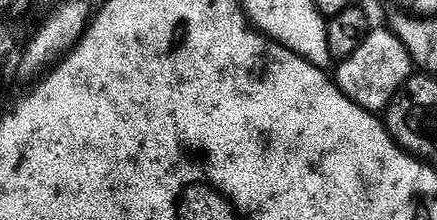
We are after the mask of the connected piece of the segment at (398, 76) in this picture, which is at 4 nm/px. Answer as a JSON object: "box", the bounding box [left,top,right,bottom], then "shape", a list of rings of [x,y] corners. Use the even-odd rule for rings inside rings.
{"box":[334,28,414,112],"shape":[[[372,28],[369,29],[358,52],[354,52],[354,56],[339,63],[335,70],[334,81],[351,102],[361,106],[363,110],[384,112],[391,104],[392,97],[404,87],[404,83],[409,78],[413,77],[414,63],[408,49],[391,29],[376,30],[376,28]]]}

